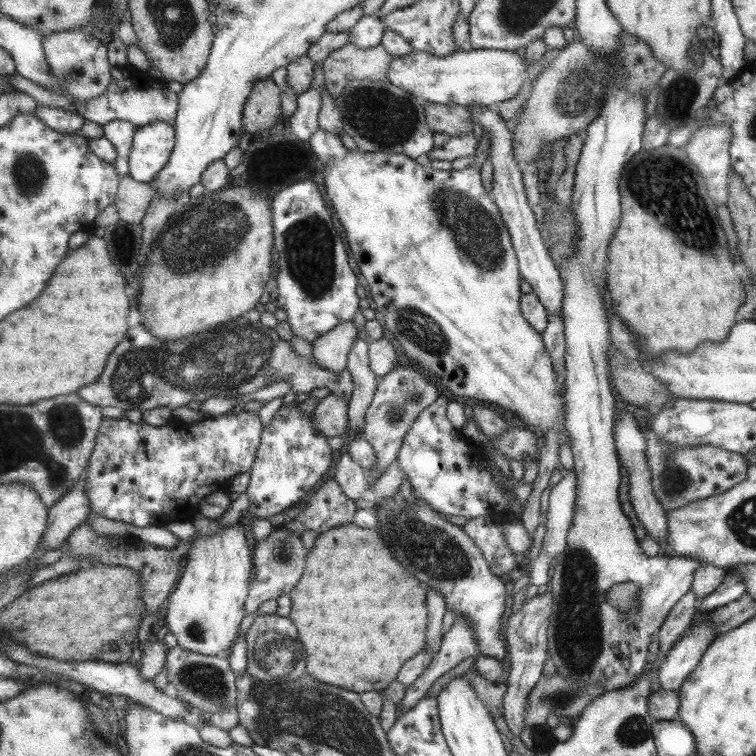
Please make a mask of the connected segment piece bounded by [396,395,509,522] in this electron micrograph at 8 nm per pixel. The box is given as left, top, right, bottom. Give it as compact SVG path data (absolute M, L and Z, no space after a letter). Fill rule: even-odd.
M449 395L441 396L417 415L397 451L398 468L409 481L414 498L424 500L429 508L445 517L463 516L465 519L475 519L489 514L493 508L499 506L501 520L507 522L505 512L509 510L509 504L505 496L491 482L487 468L477 460L473 462L475 448L467 444L445 418L445 408L451 400Z

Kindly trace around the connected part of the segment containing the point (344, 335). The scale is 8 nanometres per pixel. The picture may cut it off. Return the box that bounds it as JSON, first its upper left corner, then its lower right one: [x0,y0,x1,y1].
[312,321,359,372]

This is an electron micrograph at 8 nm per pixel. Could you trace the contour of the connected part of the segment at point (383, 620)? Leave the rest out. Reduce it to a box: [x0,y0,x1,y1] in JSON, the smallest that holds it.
[288,522,426,693]

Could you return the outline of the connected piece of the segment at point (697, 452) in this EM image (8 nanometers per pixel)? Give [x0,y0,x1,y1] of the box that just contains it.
[640,424,749,512]

